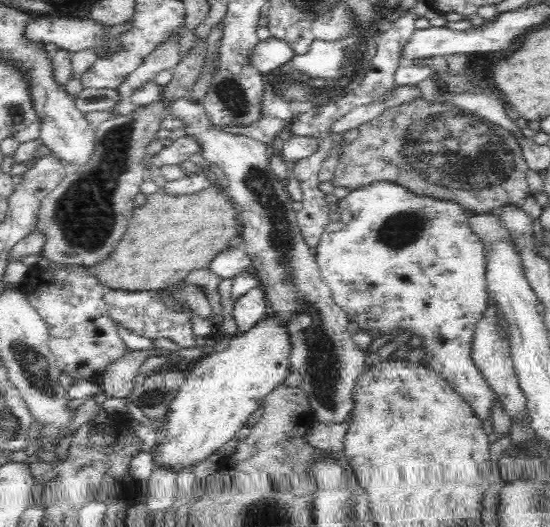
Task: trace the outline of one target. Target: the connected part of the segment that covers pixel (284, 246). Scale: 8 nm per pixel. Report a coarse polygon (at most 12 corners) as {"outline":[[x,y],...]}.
{"outline":[[149,80],[241,209],[255,277],[313,419],[340,425],[365,366],[266,144]]}

